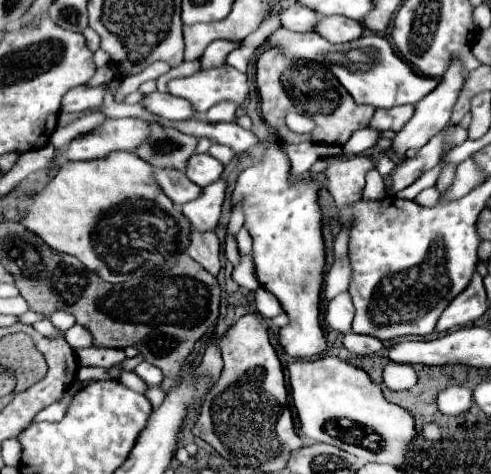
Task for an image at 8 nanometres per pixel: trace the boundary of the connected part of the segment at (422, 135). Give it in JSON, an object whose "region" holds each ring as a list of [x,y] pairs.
{"region":[[[453,62],[453,64],[447,68],[447,72],[443,74],[439,86],[437,86],[431,94],[427,94],[427,96],[415,106],[415,114],[411,116],[411,120],[395,134],[391,150],[393,150],[393,154],[395,154],[397,158],[405,158],[405,152],[407,152],[407,150],[419,150],[419,148],[423,148],[437,132],[441,132],[441,130],[449,124],[449,120],[451,120],[451,110],[453,110],[453,104],[455,104],[455,100],[457,100],[457,96],[459,96],[459,90],[461,90],[461,86],[463,86],[463,80],[465,80],[463,68],[459,66],[459,62]]]}

